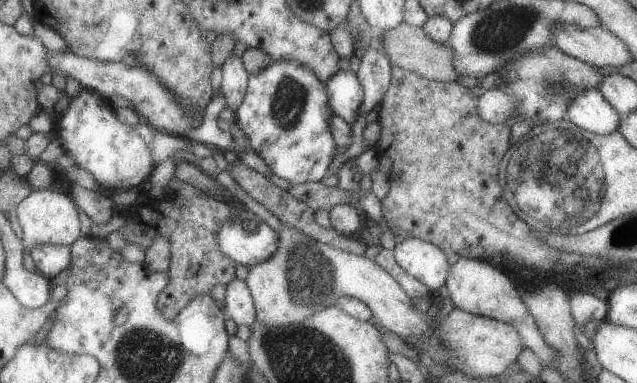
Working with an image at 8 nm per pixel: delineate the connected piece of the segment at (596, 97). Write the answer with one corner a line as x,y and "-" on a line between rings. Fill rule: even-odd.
596,88
583,90
567,106
567,120
592,134
607,135
618,130
621,116

